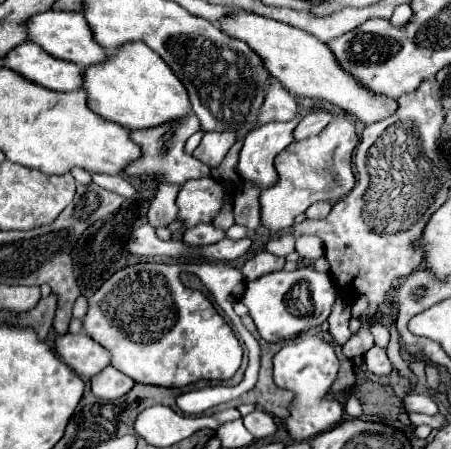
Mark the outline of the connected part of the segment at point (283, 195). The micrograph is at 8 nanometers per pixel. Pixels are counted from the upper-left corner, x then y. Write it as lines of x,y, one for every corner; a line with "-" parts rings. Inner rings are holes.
335,118
323,132
287,146
277,158
275,168
279,172
279,180
273,188
261,192
261,224
265,224
271,232
291,228
295,216
303,214
315,202
331,202
335,204
341,196
345,196
353,188
353,164
351,154
357,146
359,138
355,132
355,124
347,118

